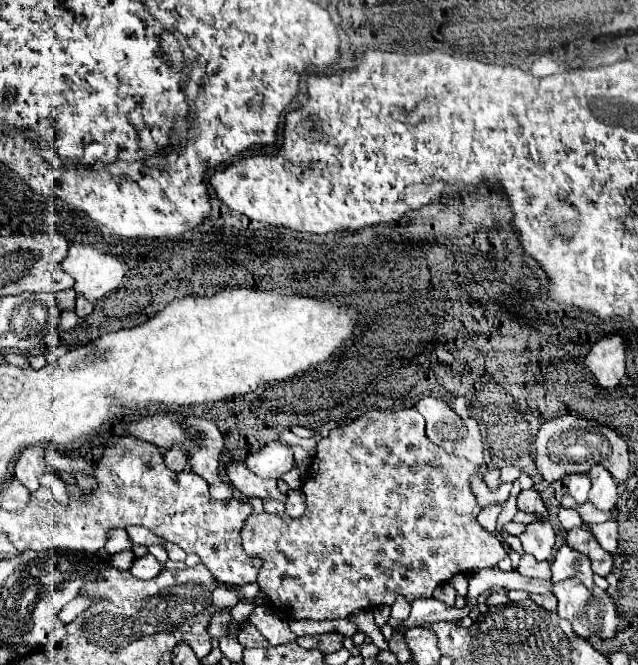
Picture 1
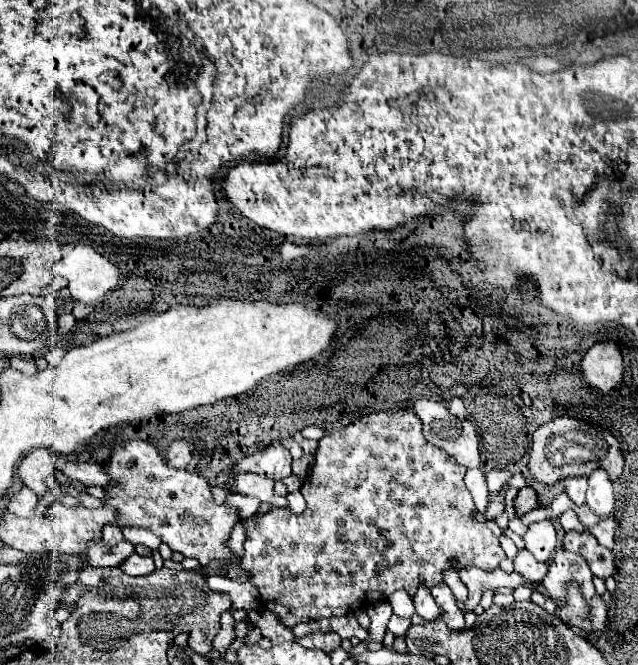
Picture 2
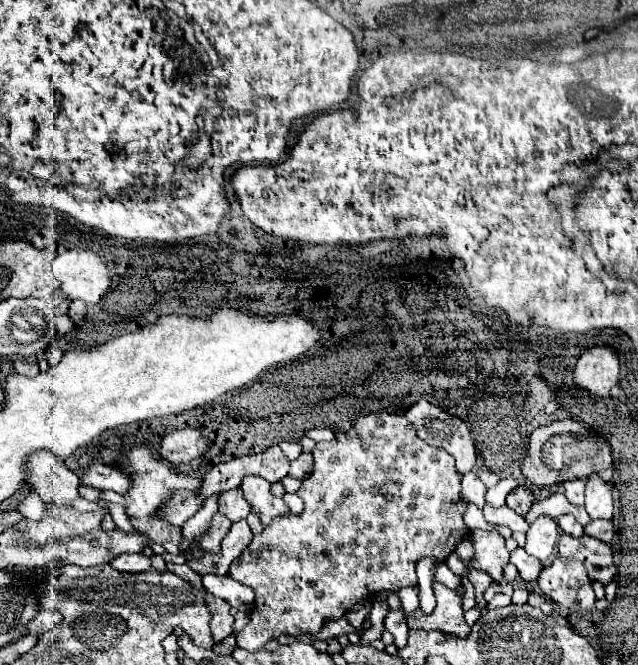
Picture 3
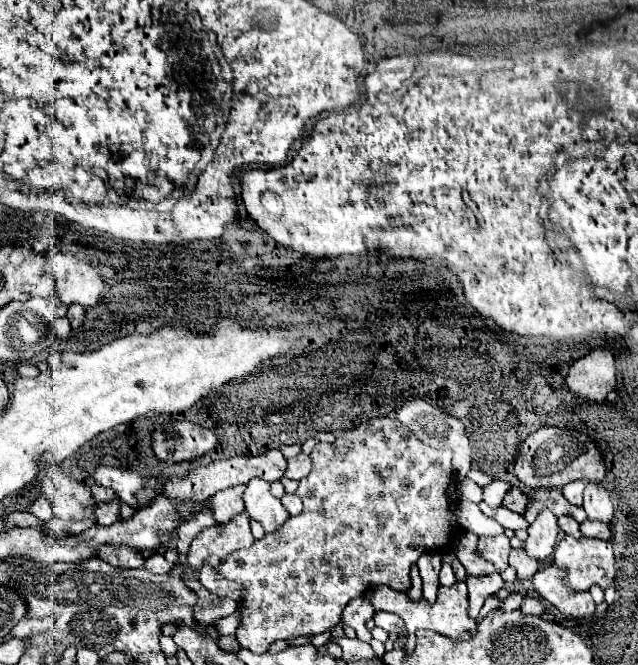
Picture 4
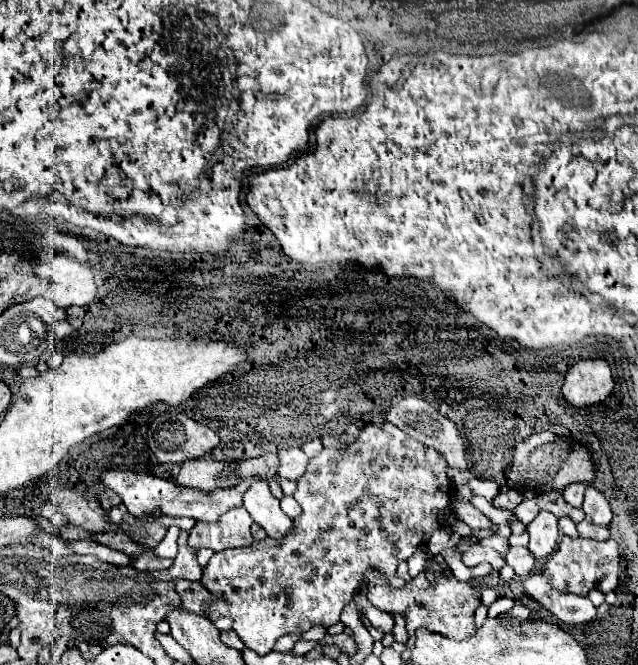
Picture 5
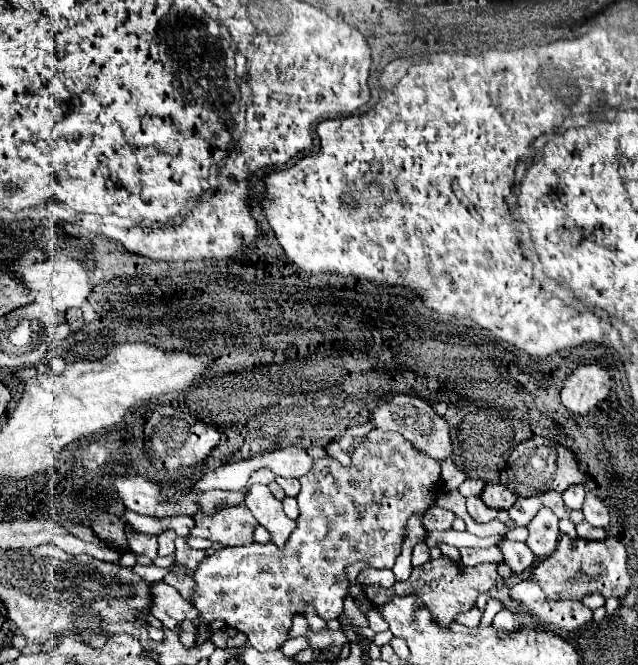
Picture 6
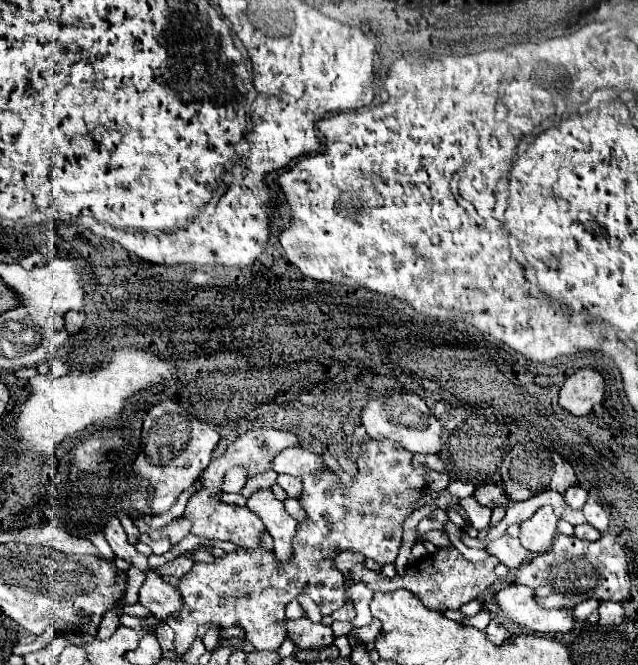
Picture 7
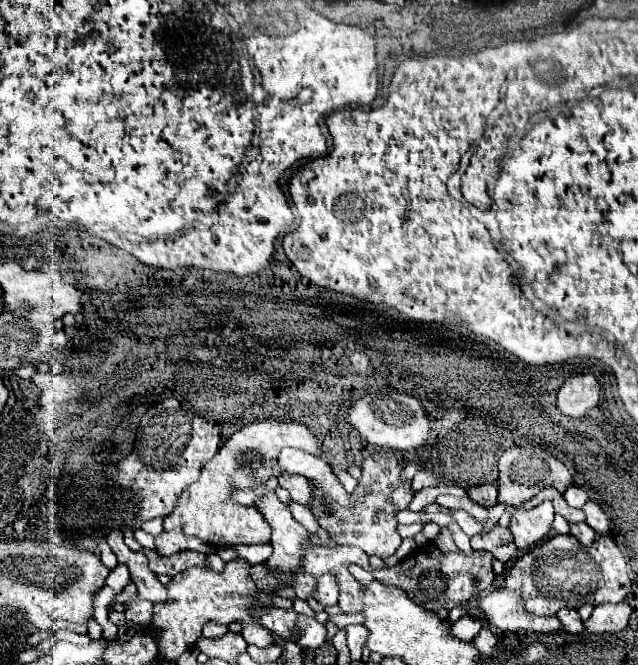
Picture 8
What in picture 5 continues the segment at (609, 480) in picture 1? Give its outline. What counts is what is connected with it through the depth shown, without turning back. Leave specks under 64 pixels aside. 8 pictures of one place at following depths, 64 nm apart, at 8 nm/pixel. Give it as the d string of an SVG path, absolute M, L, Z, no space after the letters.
M592 486L586 488L586 498L584 498L584 512L586 512L586 520L592 524L600 524L600 526L608 526L612 520L612 512L608 506L608 500L604 498L602 492L594 490Z

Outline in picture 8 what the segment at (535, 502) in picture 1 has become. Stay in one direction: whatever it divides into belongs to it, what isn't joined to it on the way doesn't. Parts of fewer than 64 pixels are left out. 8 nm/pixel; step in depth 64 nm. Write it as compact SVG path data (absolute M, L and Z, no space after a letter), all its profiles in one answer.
M480 484L474 488L466 488L466 496L480 506L492 506L492 504L496 504L496 486Z

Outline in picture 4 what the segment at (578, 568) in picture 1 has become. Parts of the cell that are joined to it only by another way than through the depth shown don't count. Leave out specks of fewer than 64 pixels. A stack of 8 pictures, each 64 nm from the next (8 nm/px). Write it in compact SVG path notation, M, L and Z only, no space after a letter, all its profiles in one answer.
M544 566L540 568L532 578L532 588L536 590L536 594L550 602L564 620L572 620L572 618L588 618L594 614L594 600L588 592L572 592L568 586L562 584L564 572L560 572L558 568Z

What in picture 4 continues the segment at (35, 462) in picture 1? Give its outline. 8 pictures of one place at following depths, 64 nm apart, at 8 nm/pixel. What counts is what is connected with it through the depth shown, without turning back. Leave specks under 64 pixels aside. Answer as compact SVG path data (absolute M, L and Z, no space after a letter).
M44 456L44 460L48 462L48 468L44 468L38 478L42 478L42 494L52 504L54 514L58 518L72 518L72 520L92 518L96 522L94 508L98 506L98 502L90 494L90 488L62 474L58 464L52 464L48 456Z

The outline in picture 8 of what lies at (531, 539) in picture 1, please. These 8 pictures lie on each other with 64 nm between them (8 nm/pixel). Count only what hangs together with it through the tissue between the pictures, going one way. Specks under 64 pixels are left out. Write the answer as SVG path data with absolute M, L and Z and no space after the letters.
M548 500L530 510L514 510L510 516L510 532L514 536L514 544L520 550L542 544L552 532L552 520L554 508Z

